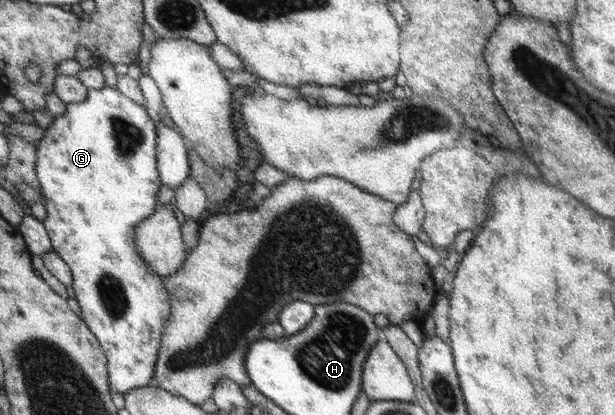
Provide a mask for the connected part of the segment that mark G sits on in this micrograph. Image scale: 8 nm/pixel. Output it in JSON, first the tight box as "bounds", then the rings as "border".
{"bounds":[34,87,170,395],"border":[[[115,87],[100,88],[99,90],[87,89],[85,98],[81,102],[70,102],[65,105],[65,114],[53,117],[53,122],[43,131],[42,137],[35,143],[34,171],[41,189],[42,205],[46,216],[41,221],[45,232],[50,240],[51,250],[61,258],[70,268],[72,274],[72,285],[75,300],[81,311],[81,320],[87,329],[95,336],[95,340],[103,350],[105,366],[107,366],[107,382],[113,392],[125,395],[129,390],[146,386],[152,378],[155,367],[157,351],[159,351],[163,326],[169,319],[170,298],[164,284],[163,277],[156,275],[148,269],[146,262],[136,253],[134,245],[134,228],[142,220],[153,214],[157,205],[157,195],[160,186],[159,175],[156,169],[155,158],[156,132],[155,124],[145,112],[143,106],[131,102],[123,96]]]}

